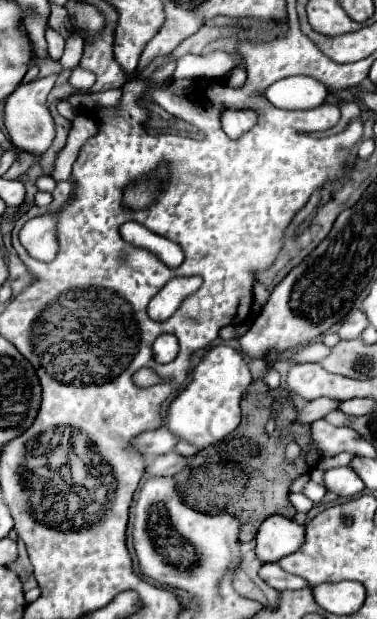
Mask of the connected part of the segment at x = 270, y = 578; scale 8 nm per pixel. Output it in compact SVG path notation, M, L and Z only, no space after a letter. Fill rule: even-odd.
M264 563L260 569L260 577L274 587L276 591L284 591L284 589L302 589L306 587L306 581L298 575L290 575L286 573L278 563Z

